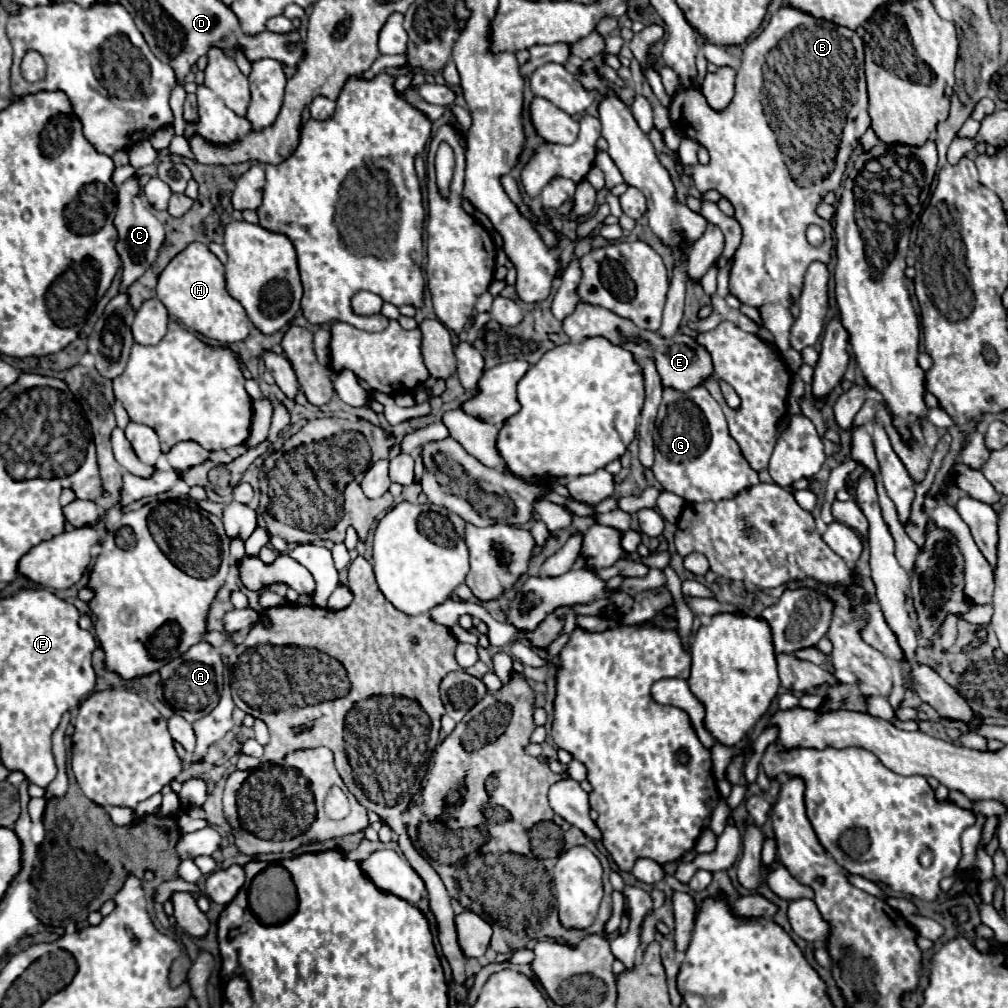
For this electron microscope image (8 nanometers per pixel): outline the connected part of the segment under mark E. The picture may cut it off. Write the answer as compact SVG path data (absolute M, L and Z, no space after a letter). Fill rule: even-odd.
M577 305L577 309L563 321L563 331L573 343L581 341L583 337L601 335L601 337L607 337L615 345L623 345L625 349L631 349L631 353L635 353L635 357L639 357L639 361L643 361L645 357L655 357L657 371L663 379L663 385L673 387L677 391L689 391L693 387L699 387L713 375L711 355L703 345L697 343L695 337L677 333L671 339L663 339L663 337L657 337L653 333L639 329L637 325L633 325L627 319L615 317L615 313L611 313L607 309L595 309L593 305Z

